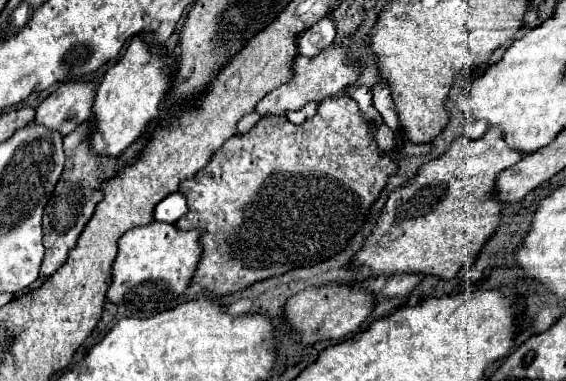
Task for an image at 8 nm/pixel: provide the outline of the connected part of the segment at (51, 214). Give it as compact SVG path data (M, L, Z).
M82 123L64 137L64 155L66 155L64 171L52 193L52 199L48 201L48 205L44 209L46 253L44 253L44 261L40 267L40 277L50 277L66 261L68 251L74 249L84 225L90 221L90 217L94 213L94 207L102 199L102 193L100 193L102 183L106 183L110 177L114 177L114 173L118 169L118 159L94 157L94 153L88 149L88 143L86 143L88 129L90 129L90 125Z

